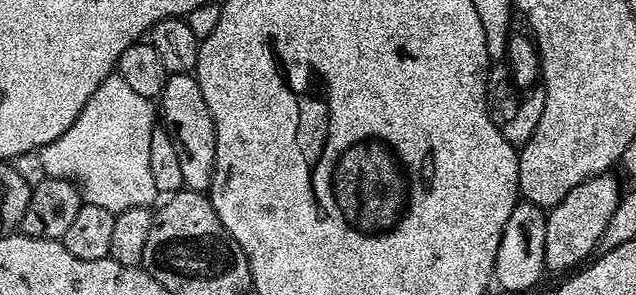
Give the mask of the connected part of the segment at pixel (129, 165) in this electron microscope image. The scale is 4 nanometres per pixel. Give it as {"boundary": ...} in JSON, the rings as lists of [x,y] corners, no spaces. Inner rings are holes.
{"boundary":[[[113,73],[94,91],[70,128],[54,143],[44,145],[39,150],[43,174],[75,181],[85,204],[103,207],[115,214],[132,207],[153,206],[159,196],[150,170],[150,135],[156,128],[154,115],[156,116],[156,107],[151,98],[135,94],[118,73]]]}

